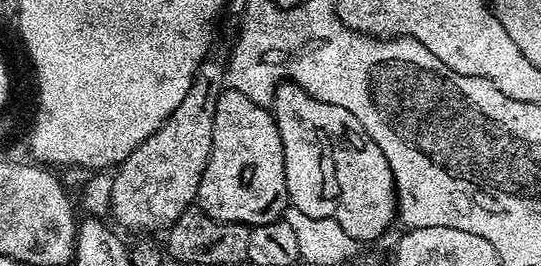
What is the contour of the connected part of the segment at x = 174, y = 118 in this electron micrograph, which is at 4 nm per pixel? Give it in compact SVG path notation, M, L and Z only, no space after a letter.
M213 57L206 58L201 68L195 73L187 97L179 101L179 109L171 113L165 124L143 145L135 148L131 154L116 168L111 189L110 208L123 226L129 231L161 231L168 229L188 207L194 206L199 181L205 172L205 166L211 153L211 133L215 117L215 101L219 101L222 91L227 87L227 67L224 62L216 63Z

